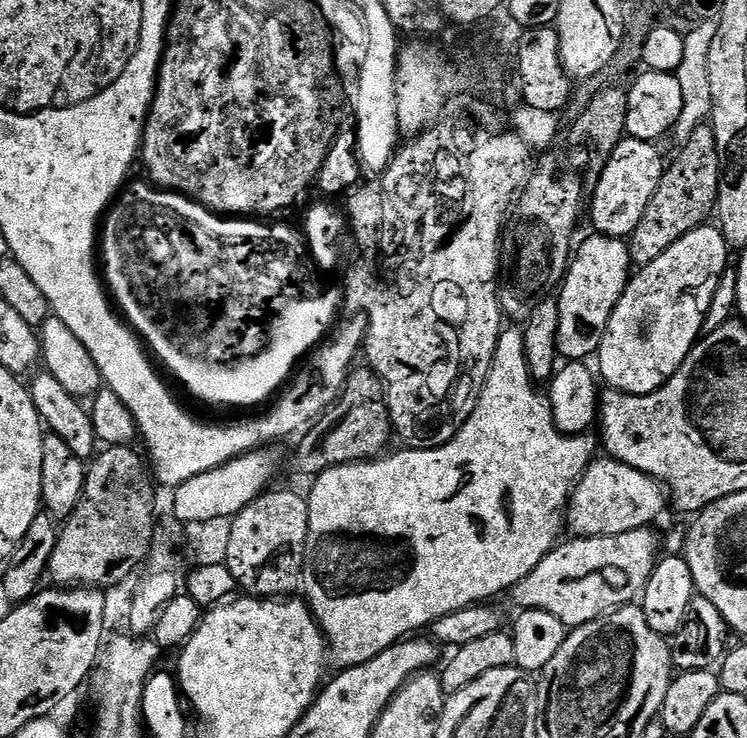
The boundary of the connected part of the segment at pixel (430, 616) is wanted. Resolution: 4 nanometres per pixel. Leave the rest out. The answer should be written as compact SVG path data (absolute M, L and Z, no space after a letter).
M505 327L497 339L493 364L490 366L485 385L482 386L480 397L477 398L477 406L452 441L434 449L404 446L401 447L401 452L389 451L371 460L339 464L327 468L322 475L311 481L312 489L306 492L308 541L304 555L302 592L305 592L303 595L306 597L306 603L312 609L312 614L320 623L320 628L330 645L331 659L337 660L341 669L353 668L362 662L370 662L370 658L378 658L378 654L382 654L382 650L386 650L391 644L399 644L401 640L419 633L416 632L419 628L427 629L433 621L446 614L452 614L454 610L491 601L491 596L496 596L499 592L507 593L515 584L522 582L522 578L526 578L526 574L530 574L530 570L534 570L534 566L538 566L538 562L542 562L542 558L546 558L546 554L556 547L561 539L560 528L562 532L566 524L565 509L569 507L572 499L572 489L580 483L584 472L597 455L598 444L595 439L592 441L591 435L588 434L567 436L566 433L560 432L552 417L552 405L549 404L547 395L536 388L539 388L537 381L528 373L523 331L519 327Z

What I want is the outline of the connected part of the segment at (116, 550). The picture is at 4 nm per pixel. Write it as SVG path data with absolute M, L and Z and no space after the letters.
M108 446L103 449L87 465L86 475L84 477L84 493L80 495L80 501L72 515L67 517L67 520L60 528L60 537L54 546L54 554L48 563L48 572L53 576L55 583L60 586L83 586L85 588L98 588L101 590L108 590L111 584L120 584L140 563L143 565L149 559L150 549L154 543L154 532L150 529L144 528L144 464L140 461L140 456L135 452L135 447L132 446Z

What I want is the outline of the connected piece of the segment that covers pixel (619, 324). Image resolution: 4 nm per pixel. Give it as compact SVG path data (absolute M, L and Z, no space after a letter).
M698 227L678 238L665 253L659 254L649 265L641 267L636 272L637 276L635 273L624 287L618 306L614 306L610 314L610 322L604 331L598 353L598 376L605 385L608 383L609 389L628 392L631 396L649 396L650 393L657 392L680 369L690 350L701 339L712 299L718 290L722 274L730 266L728 239L719 227L708 227Z

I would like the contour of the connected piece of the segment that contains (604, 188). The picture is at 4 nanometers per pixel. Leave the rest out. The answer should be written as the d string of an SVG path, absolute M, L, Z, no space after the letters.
M625 138L622 143L618 145L618 147L614 150L614 154L610 154L610 162L606 162L606 170L602 170L602 174L598 177L595 177L594 184L596 184L596 189L591 189L590 192L590 200L592 196L592 224L597 233L601 236L615 236L617 238L628 238L631 236L632 232L638 226L642 219L642 214L646 211L646 206L650 206L650 198L654 197L654 192L658 189L660 179L663 178L664 170L666 167L666 160L663 160L660 157L660 152L655 143L650 140L633 140L631 138Z

